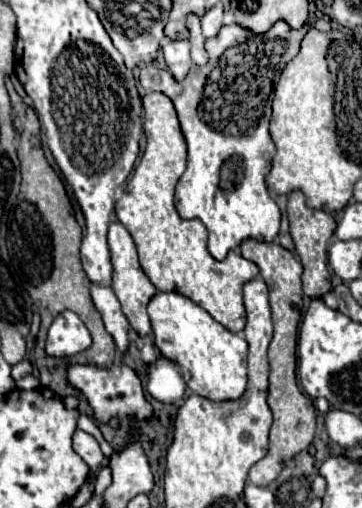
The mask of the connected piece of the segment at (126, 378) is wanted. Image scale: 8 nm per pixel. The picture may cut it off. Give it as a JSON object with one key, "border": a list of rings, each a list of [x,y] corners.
{"border":[[[70,366],[68,368],[68,380],[74,388],[78,388],[94,408],[94,418],[100,424],[106,424],[112,416],[124,418],[124,416],[136,416],[136,418],[148,418],[152,416],[152,406],[146,402],[142,394],[142,384],[136,376],[136,372],[128,366],[118,366],[116,370],[112,368],[96,368],[96,366]]]}

